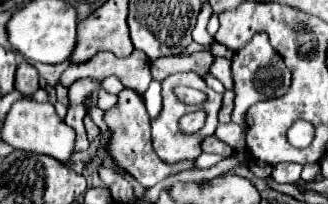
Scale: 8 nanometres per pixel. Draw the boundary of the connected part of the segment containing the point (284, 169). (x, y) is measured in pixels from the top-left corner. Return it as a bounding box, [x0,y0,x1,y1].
[271,163,302,184]

